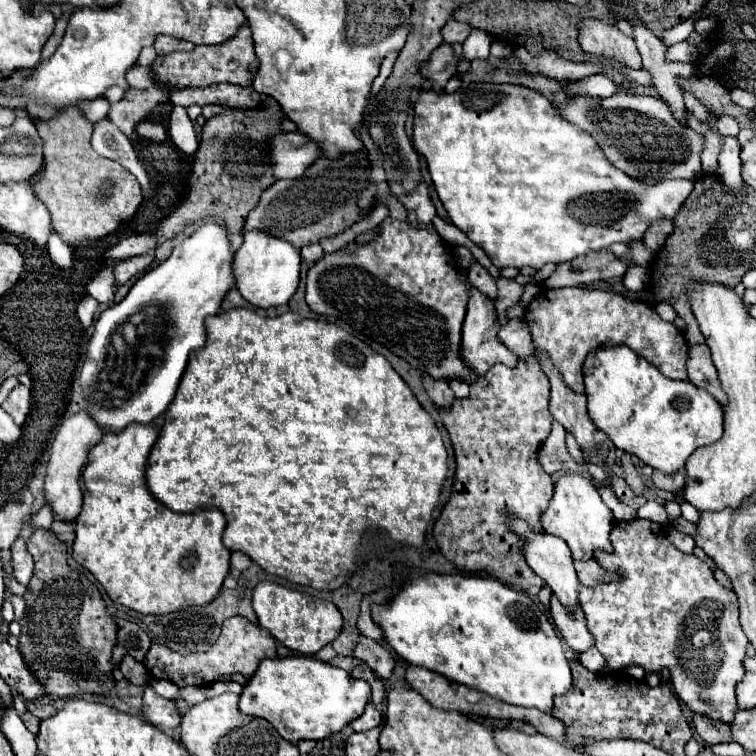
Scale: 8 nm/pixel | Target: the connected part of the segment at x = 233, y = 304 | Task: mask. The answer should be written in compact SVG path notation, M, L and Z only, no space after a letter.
M232 288L232 290L226 294L224 302L222 302L222 310L232 310L232 308L248 308L248 310L256 310L256 306L252 306L248 300L244 300L236 288Z

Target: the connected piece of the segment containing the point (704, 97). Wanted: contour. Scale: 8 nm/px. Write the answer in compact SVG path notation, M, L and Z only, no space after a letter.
M694 76L690 80L680 78L680 84L684 90L692 90L700 102L704 102L710 110L714 110L718 116L722 114L732 114L738 118L740 126L750 126L748 120L748 110L742 110L738 104L730 100L730 94L726 88L716 84L708 76Z

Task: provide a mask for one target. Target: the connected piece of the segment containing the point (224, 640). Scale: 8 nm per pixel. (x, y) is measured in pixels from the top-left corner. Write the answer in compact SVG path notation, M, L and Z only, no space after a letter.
M232 616L224 620L218 640L206 652L180 654L180 652L168 650L168 646L164 644L152 644L144 658L144 666L150 670L154 678L164 678L184 688L184 686L208 686L216 682L218 676L222 674L242 674L246 678L252 678L258 670L258 664L264 658L276 658L274 638L258 624L252 624L242 616Z

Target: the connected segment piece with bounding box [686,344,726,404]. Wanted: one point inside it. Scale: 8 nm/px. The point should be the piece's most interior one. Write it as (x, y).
(701, 372)

